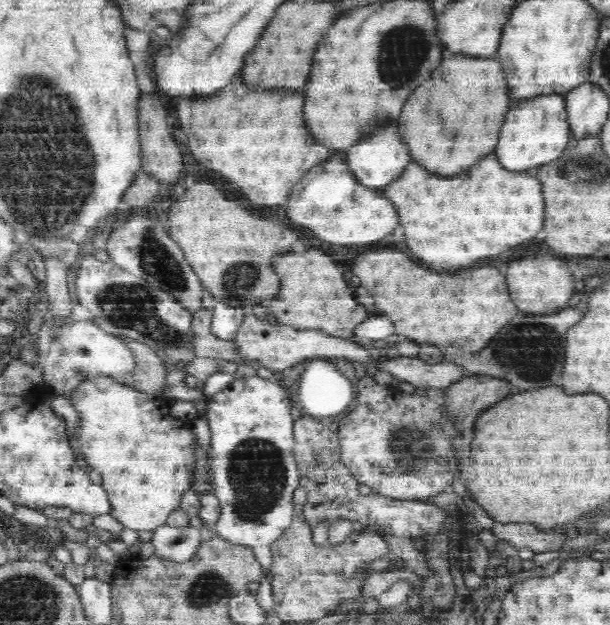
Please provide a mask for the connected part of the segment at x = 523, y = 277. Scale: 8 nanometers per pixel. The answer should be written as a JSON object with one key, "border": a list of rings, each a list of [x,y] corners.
{"border":[[[526,256],[508,266],[508,288],[514,304],[522,313],[530,315],[546,315],[567,306],[566,302],[574,294],[574,280],[570,268],[564,260],[554,256]]]}

